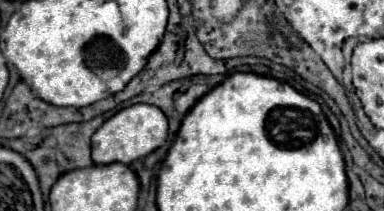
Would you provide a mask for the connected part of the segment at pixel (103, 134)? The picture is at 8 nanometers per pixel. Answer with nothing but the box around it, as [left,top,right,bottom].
[92,104,168,164]

